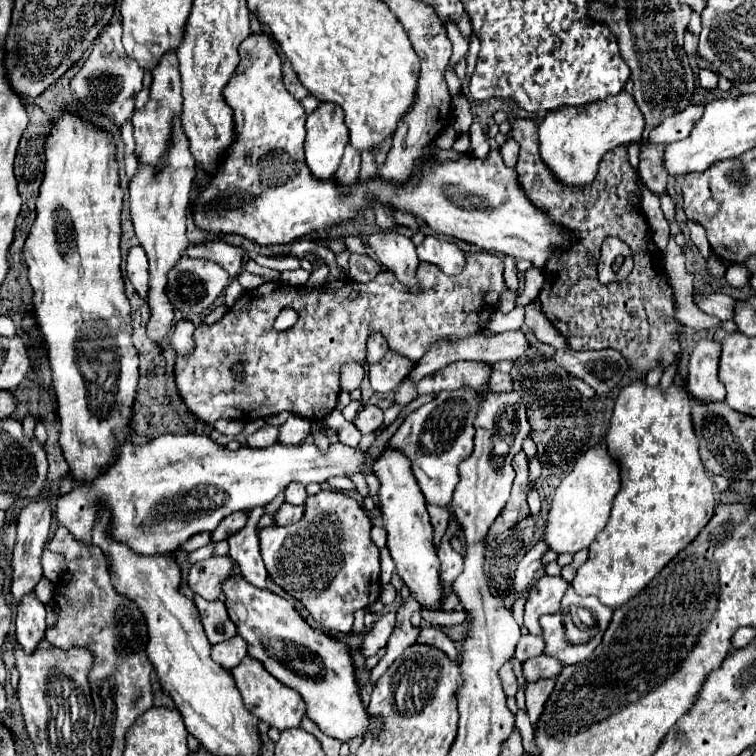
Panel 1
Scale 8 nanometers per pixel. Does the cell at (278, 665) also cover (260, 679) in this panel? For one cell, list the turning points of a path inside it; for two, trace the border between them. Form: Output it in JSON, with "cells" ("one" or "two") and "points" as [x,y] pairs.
{"cells":"two","points":[[247,655],[250,658],[258,659],[258,662],[261,662],[262,666],[283,685],[297,691],[305,702],[306,713]]}

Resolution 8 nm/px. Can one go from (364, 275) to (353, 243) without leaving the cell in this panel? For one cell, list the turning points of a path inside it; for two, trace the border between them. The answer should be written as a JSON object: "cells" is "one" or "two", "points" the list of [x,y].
{"cells":"two","points":[[351,253],[370,253]]}

